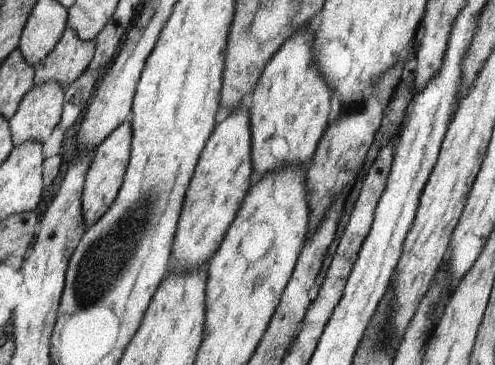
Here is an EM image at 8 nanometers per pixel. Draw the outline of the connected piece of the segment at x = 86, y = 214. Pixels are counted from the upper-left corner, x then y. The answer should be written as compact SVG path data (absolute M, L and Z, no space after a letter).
M129 118L120 127L110 132L110 135L107 135L106 139L103 139L102 143L99 143L94 149L81 193L81 212L86 227L94 225L114 203L129 162L131 139L132 130Z

